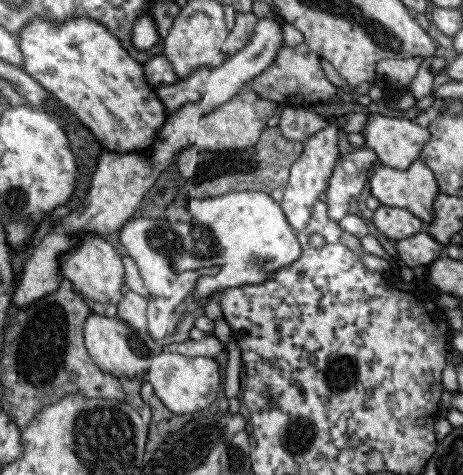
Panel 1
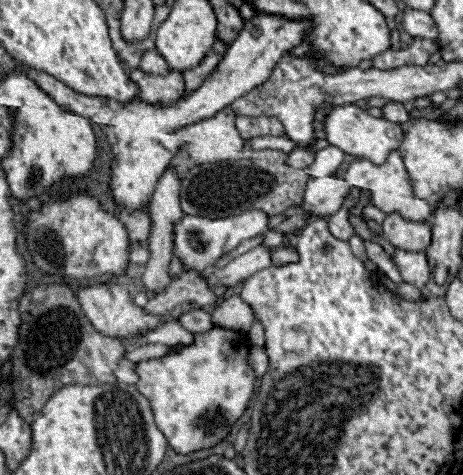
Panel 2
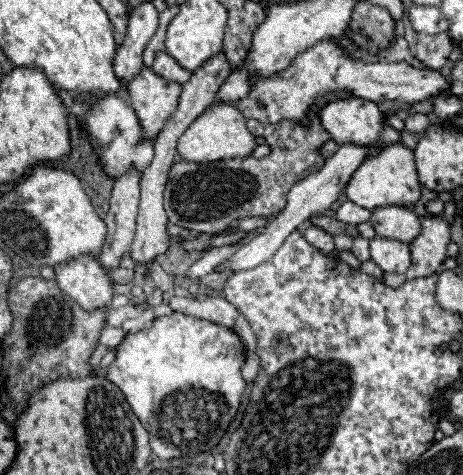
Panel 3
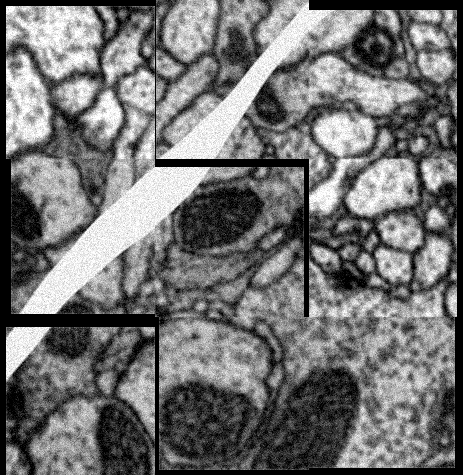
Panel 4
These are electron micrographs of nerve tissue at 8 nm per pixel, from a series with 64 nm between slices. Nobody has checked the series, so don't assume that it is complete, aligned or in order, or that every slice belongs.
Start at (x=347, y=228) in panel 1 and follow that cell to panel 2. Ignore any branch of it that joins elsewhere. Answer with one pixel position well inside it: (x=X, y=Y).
(x=375, y=253)

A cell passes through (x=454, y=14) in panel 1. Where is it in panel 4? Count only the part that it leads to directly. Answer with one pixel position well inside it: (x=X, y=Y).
(x=424, y=36)

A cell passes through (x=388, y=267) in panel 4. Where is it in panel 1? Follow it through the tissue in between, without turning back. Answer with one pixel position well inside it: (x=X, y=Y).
(x=420, y=250)

